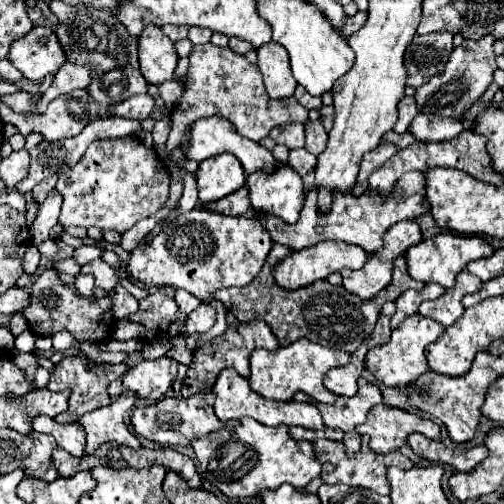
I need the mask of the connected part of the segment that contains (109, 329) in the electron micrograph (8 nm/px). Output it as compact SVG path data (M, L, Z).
M53 267L37 275L37 279L31 285L29 305L21 309L21 315L27 319L27 325L35 335L45 335L45 337L57 331L69 331L79 341L99 343L99 341L109 339L115 327L113 315L111 315L111 301L107 297L101 297L97 301L87 301L85 297L77 295L73 287L67 287L59 279Z

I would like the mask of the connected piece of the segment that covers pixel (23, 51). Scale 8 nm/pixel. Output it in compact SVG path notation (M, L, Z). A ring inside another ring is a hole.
M33 25L29 33L15 39L9 47L9 61L31 81L41 81L65 63L65 53L53 33L45 25Z

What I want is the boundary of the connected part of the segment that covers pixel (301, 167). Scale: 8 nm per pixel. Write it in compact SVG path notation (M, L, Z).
M293 149L289 153L289 161L287 161L301 177L305 177L309 171L315 169L317 165L317 157L311 155L307 149Z

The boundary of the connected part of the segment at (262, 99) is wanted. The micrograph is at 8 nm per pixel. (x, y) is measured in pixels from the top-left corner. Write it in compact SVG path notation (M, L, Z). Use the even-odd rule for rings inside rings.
M211 43L205 45L195 45L189 57L189 69L187 69L187 81L185 81L185 91L183 97L179 99L177 107L171 111L171 133L167 137L167 151L171 153L177 145L183 143L183 135L187 133L187 127L191 121L201 119L201 117L223 117L229 119L237 133L251 139L251 141L261 141L263 137L269 135L273 127L279 127L289 121L299 121L305 123L307 109L295 99L281 99L273 101L267 97L263 91L263 81L259 79L259 71L255 65L251 65L243 55L233 53L231 49L221 49Z

